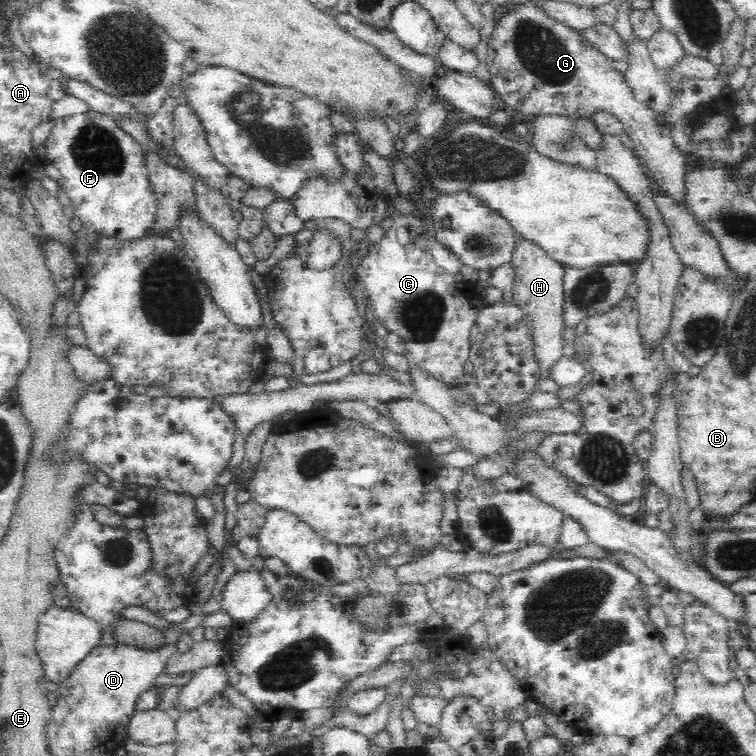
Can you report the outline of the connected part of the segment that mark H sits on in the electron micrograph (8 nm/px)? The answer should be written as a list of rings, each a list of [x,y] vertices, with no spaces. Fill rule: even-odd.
[[[516,238],[516,250],[511,262],[516,271],[512,287],[512,303],[521,310],[532,337],[533,358],[537,362],[539,380],[550,380],[550,368],[564,356],[564,287],[565,267],[552,260],[545,250],[534,246],[524,238]]]

